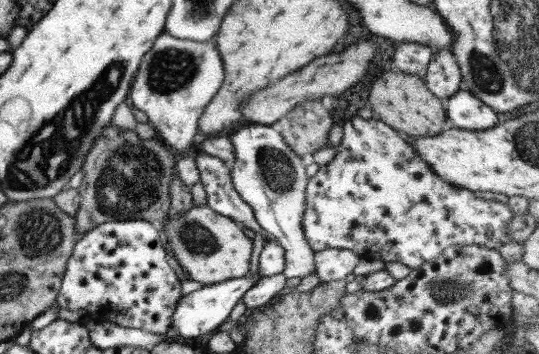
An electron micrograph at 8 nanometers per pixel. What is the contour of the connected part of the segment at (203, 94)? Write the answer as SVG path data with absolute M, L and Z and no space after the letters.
M163 32L156 37L149 51L142 56L134 79L130 83L130 91L127 93L128 103L138 113L140 119L151 125L156 131L156 138L176 155L176 174L188 189L199 181L199 171L192 158L198 135L197 123L202 110L222 84L224 76L222 70L222 60L216 49L214 38L197 42L176 39Z

